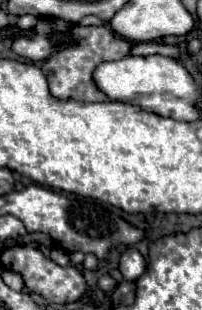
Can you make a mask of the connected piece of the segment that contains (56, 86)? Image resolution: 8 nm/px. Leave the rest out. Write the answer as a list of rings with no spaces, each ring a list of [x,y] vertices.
[[[76,26],[76,28],[72,28],[72,34],[78,40],[78,44],[56,52],[48,60],[44,60],[40,66],[48,80],[50,92],[54,98],[60,98],[60,100],[72,98],[72,100],[82,100],[82,102],[106,102],[108,98],[96,88],[96,84],[92,80],[92,70],[100,62],[120,60],[120,58],[128,56],[130,42],[116,38],[108,26],[88,26],[88,28]]]

